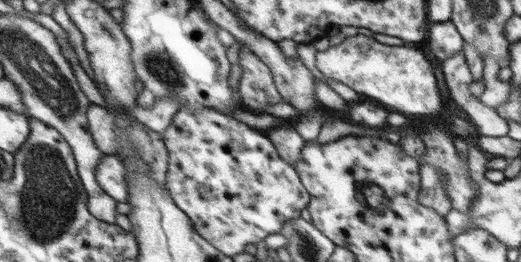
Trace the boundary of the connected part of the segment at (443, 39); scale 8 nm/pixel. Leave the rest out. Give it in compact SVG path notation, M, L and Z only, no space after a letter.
M450 21L433 23L427 41L433 56L441 61L455 56L462 50L464 43L457 27Z

